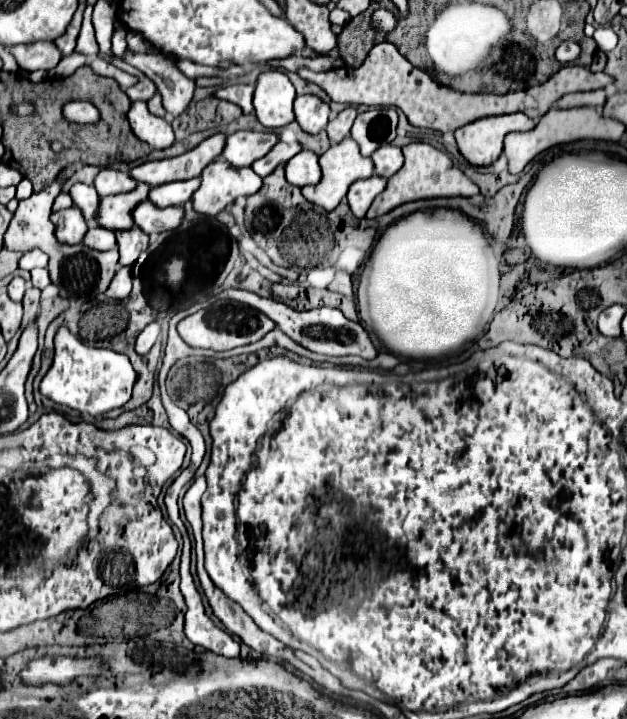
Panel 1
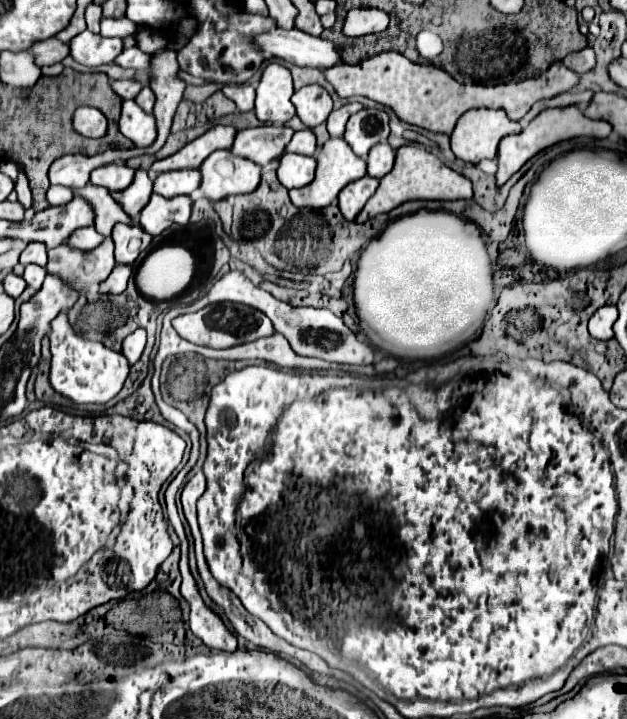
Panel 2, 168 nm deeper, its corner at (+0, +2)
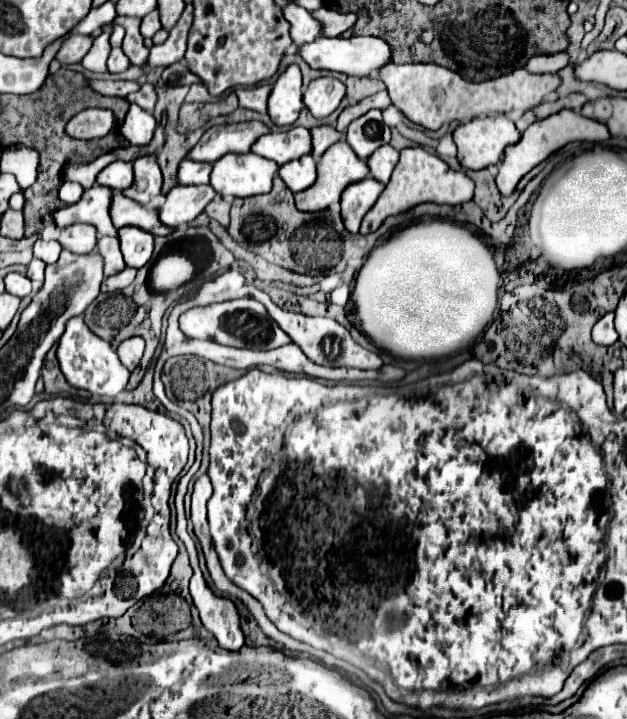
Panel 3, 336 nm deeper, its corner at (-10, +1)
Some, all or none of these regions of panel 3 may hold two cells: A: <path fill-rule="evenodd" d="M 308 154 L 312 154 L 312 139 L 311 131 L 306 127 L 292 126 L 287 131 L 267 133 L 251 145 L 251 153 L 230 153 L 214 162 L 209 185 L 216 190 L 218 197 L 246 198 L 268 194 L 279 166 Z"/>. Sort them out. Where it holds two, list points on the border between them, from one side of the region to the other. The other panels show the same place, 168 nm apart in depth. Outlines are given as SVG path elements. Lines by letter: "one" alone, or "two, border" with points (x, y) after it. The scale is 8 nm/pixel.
A: two, border (251, 153), (270, 158), (278, 166)

